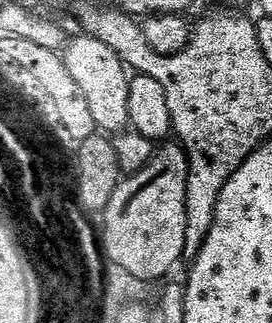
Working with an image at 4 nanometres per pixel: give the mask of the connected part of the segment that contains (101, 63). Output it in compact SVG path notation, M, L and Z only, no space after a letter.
M90 36L75 38L66 43L61 57L65 68L69 68L69 76L73 76L73 84L81 88L81 96L85 96L85 104L89 104L89 113L95 121L96 131L107 136L115 136L126 131L129 126L129 88L131 78L128 67L109 48L107 44Z

